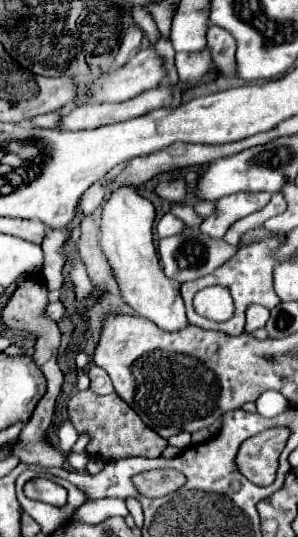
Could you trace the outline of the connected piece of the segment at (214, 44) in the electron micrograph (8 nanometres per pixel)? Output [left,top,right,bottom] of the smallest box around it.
[208,23,236,77]

